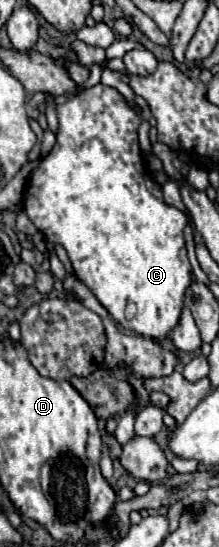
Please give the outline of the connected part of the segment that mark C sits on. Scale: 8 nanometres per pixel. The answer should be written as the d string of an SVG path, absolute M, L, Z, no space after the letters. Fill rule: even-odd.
M104 85L84 89L84 93L58 105L56 111L56 145L32 173L32 191L24 195L24 211L46 241L64 245L76 277L96 295L114 323L142 337L162 341L180 323L184 293L192 281L182 237L188 219L182 211L166 205L160 185L148 173L142 173L144 161L138 145L140 117L116 89ZM128 305L136 307L132 317L126 313Z

